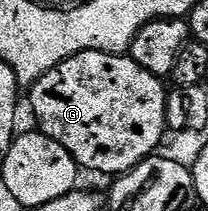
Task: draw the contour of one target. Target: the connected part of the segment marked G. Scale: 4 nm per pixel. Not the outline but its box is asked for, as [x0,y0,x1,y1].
[28,50,167,176]

